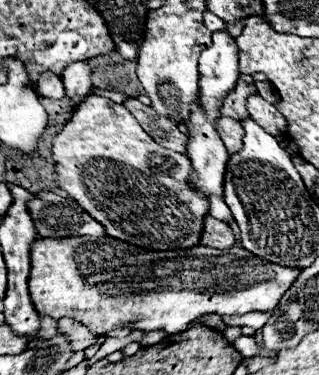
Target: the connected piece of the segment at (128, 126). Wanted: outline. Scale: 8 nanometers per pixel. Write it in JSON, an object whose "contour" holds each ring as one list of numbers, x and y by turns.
{"contour":[[90,95,82,105,76,107,76,111,72,113,70,121,66,121,64,129,54,137,52,141,52,159,54,159,54,171,58,175,56,183,60,189,64,189,80,207,86,209,86,213,90,217,94,217,96,221,100,221,100,225,104,225,106,233,118,241,126,241,126,243,132,243,136,247,142,247,142,249,152,249,152,251,174,251,174,249,188,249,188,247,196,247,200,245,200,237,202,237,202,227,204,227,204,217,208,215,208,199,202,197,202,193,196,193,196,189,190,187,190,175,192,175,192,165,188,161,186,155,182,153,176,153,176,151,170,151,170,149,164,149,160,147,140,125,138,121,134,119,134,115,124,107,124,105,118,105,106,97,100,97,100,95]]}

